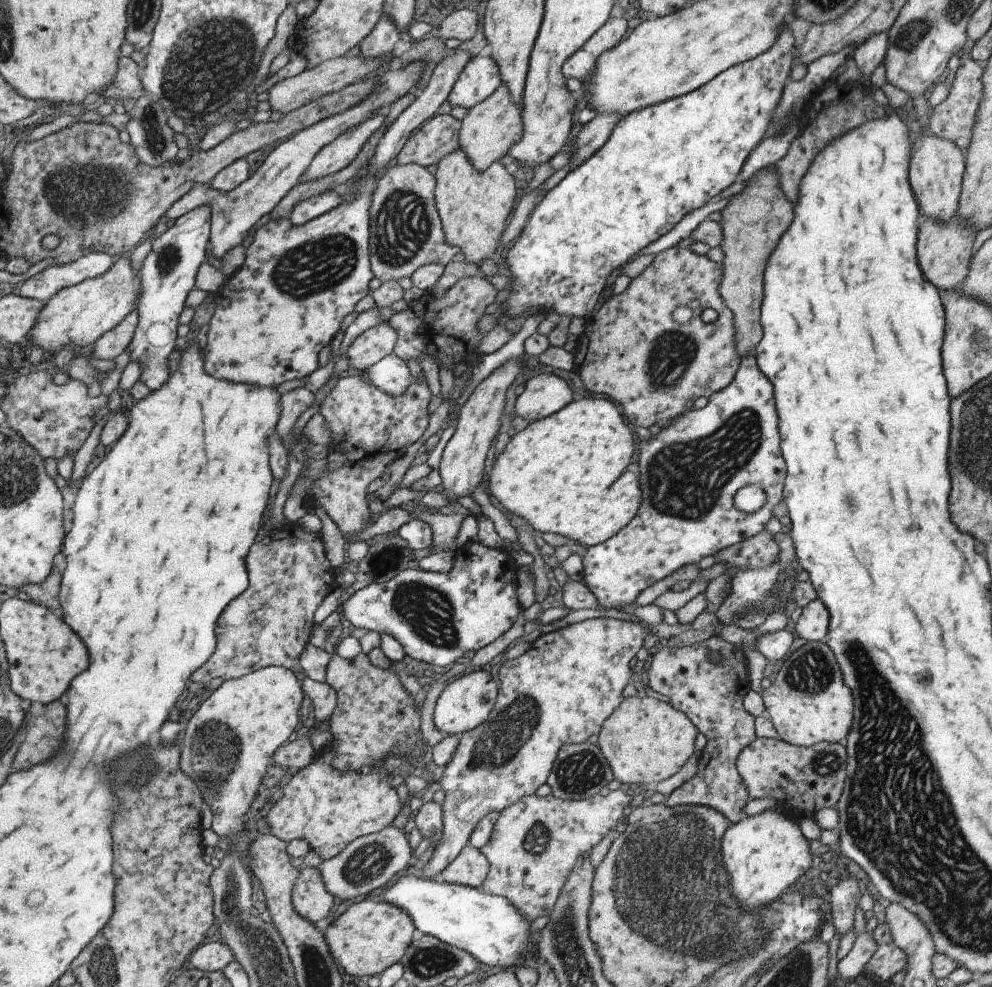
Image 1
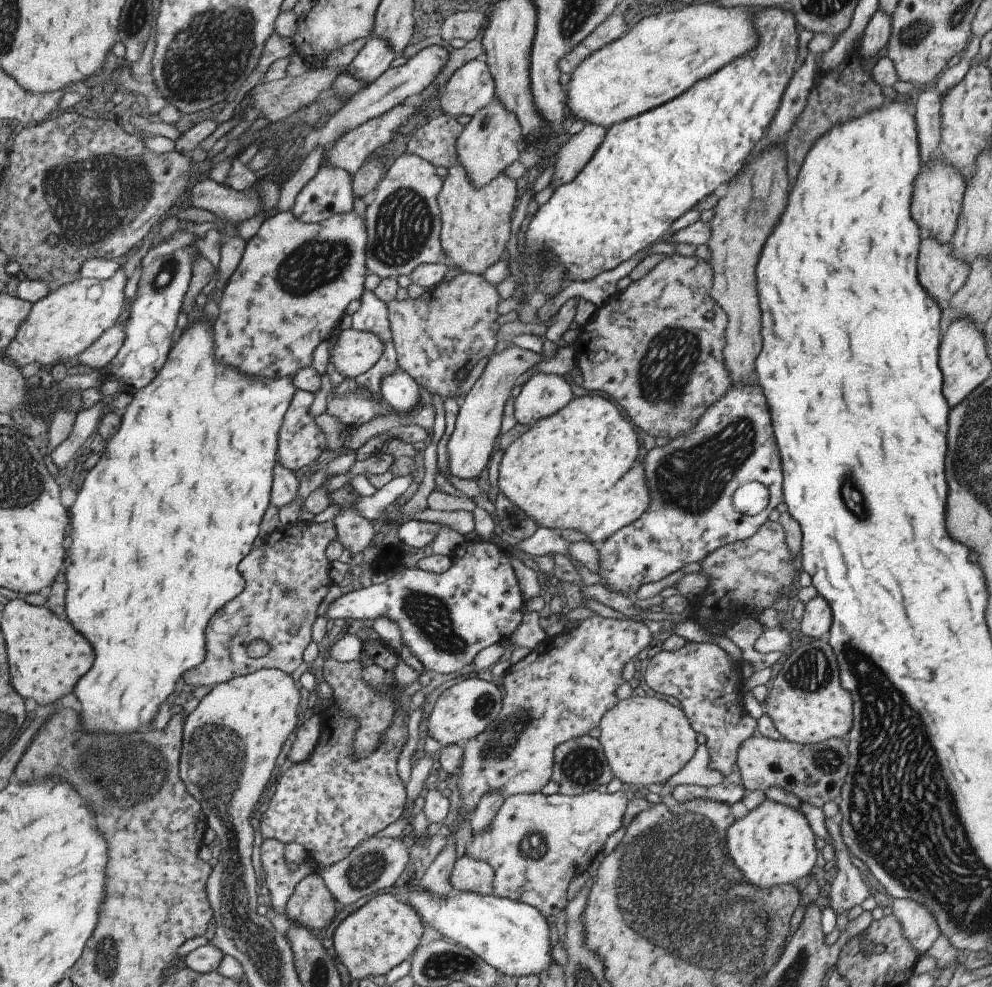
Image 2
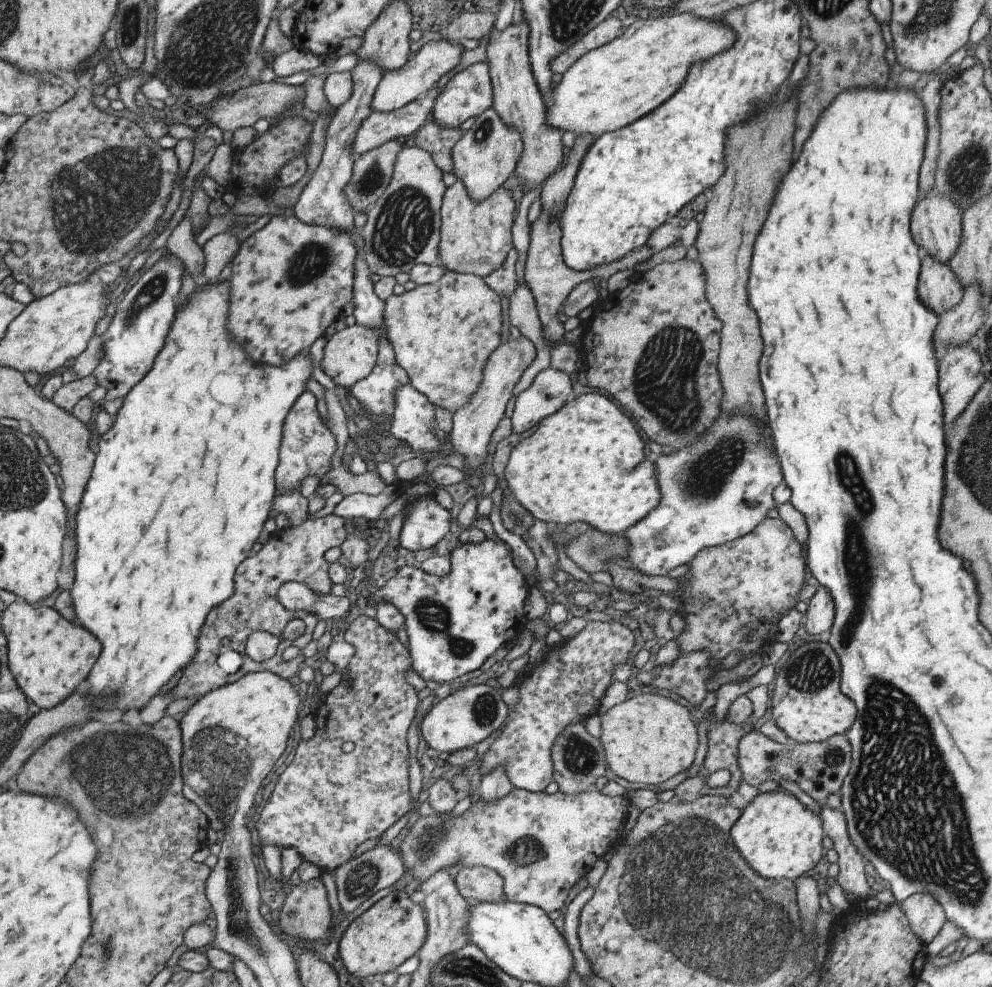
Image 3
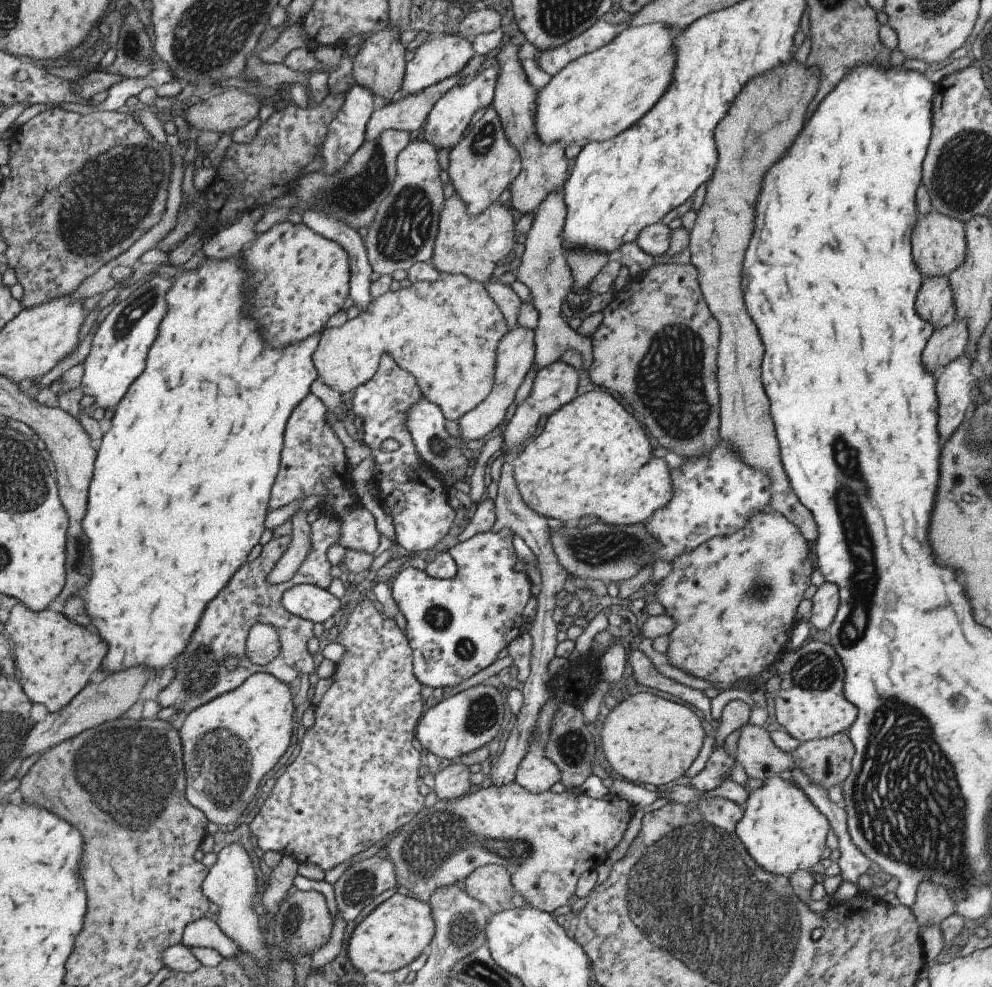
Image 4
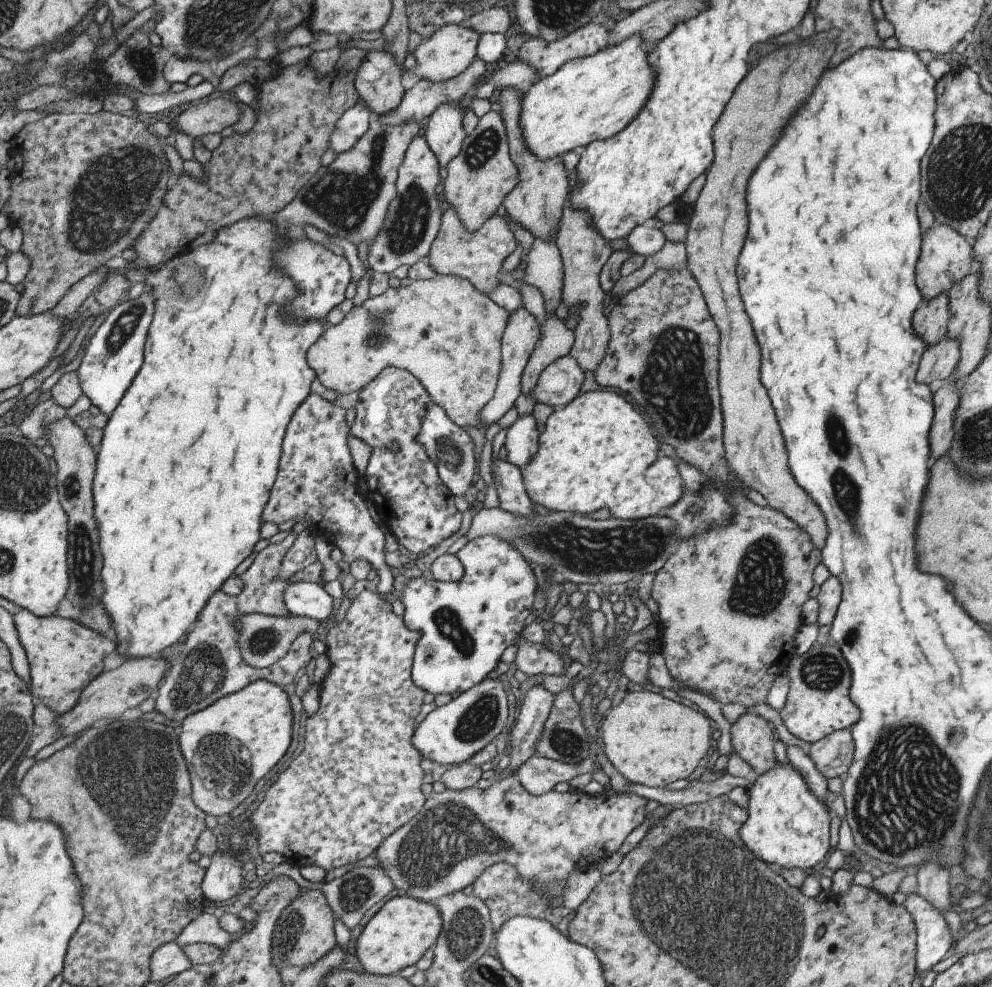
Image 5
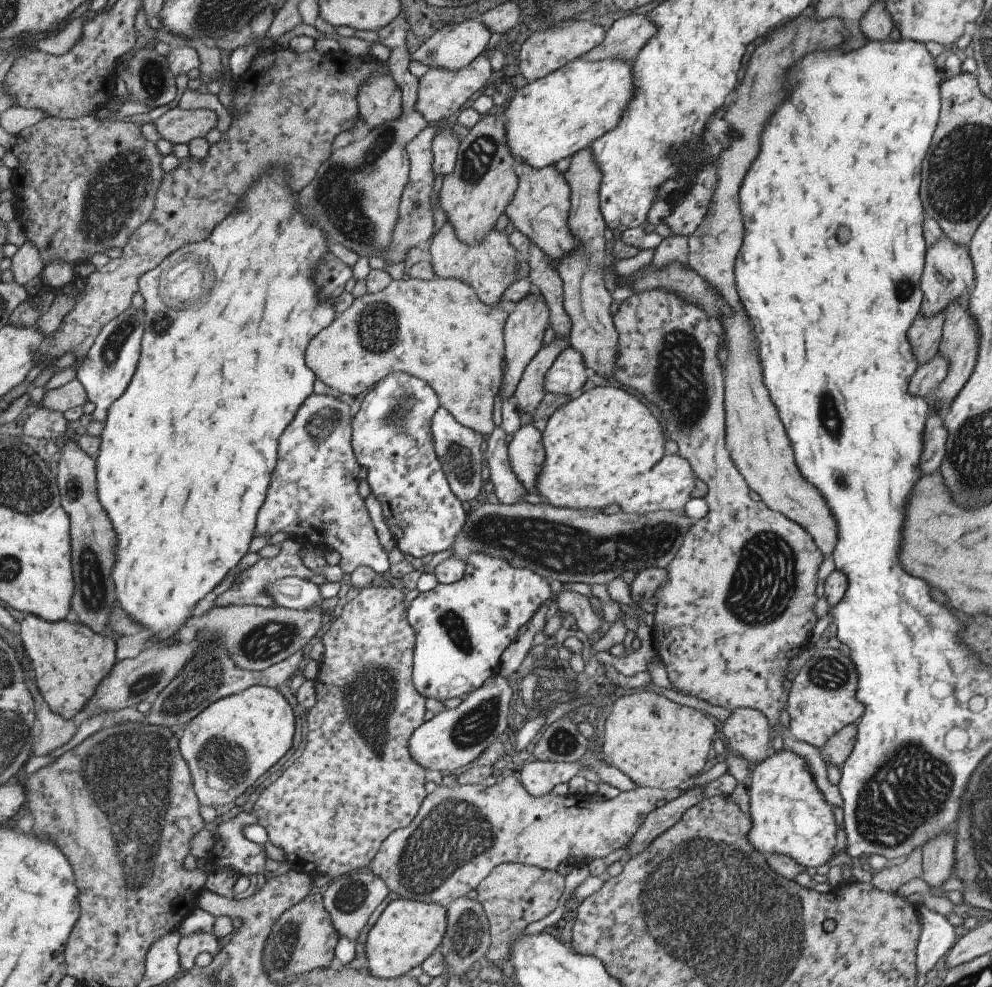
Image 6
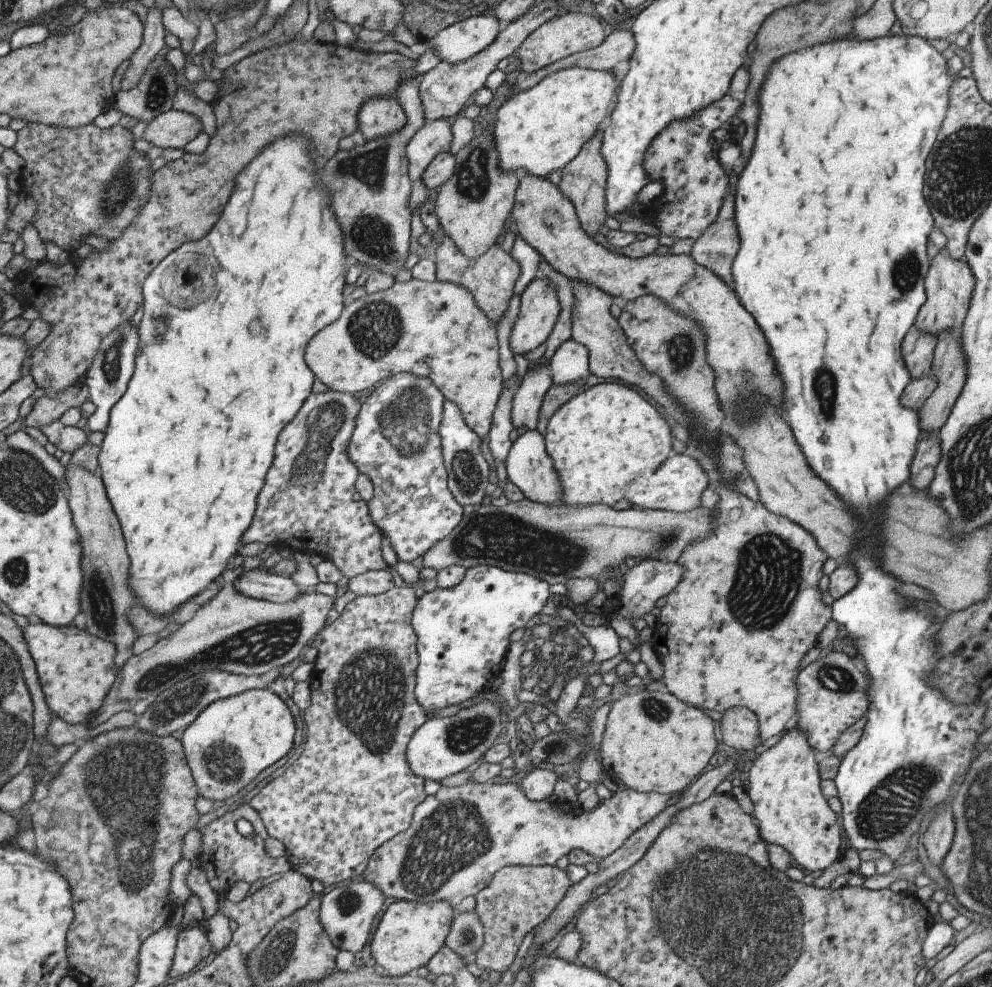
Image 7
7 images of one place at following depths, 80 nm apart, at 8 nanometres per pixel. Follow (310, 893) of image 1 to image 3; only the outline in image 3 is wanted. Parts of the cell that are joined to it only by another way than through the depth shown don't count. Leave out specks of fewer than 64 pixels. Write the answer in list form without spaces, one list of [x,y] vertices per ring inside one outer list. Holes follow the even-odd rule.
[[[321,879],[301,882],[290,890],[278,909],[279,930],[291,939],[317,943],[330,926],[332,912]]]

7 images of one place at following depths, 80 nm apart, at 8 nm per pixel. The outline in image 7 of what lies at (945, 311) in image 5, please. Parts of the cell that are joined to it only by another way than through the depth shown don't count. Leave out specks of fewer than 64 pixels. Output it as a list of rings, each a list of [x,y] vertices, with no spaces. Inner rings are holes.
[[[913,326],[909,328],[901,342],[901,358],[909,378],[923,378],[929,374],[935,343],[935,335],[917,332]]]

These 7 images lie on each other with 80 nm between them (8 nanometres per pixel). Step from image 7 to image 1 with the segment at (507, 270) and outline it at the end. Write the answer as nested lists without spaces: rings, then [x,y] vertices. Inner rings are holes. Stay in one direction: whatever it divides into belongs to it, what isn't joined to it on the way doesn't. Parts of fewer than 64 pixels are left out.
[[[459,148],[444,156],[436,166],[434,205],[441,219],[444,241],[461,252],[462,262],[479,265],[495,252],[507,226],[505,220],[516,192],[512,171],[495,161],[483,172],[477,172]]]

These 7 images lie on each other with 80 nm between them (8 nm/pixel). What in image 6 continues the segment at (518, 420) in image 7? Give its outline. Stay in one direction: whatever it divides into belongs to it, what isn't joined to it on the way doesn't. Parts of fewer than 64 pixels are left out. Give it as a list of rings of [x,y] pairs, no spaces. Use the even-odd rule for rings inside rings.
[[[555,337],[548,346],[540,348],[525,365],[512,394],[516,412],[531,416],[541,402],[544,392],[544,378],[555,360],[556,354],[567,346],[567,337]]]

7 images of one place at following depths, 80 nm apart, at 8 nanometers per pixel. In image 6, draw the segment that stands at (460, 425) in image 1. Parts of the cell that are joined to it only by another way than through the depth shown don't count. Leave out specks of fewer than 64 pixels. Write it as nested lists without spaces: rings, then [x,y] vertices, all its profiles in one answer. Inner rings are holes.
[[[529,290],[523,296],[517,298],[515,309],[506,316],[505,324],[502,330],[502,339],[504,344],[505,359],[505,386],[503,388],[504,399],[514,393],[516,384],[520,379],[525,365],[533,358],[533,355],[540,349],[543,342],[543,332],[550,326],[548,319],[548,304],[539,290]]]

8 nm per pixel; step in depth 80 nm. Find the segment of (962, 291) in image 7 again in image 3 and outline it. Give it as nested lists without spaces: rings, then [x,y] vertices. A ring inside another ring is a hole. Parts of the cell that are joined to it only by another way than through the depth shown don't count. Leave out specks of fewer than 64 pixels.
[[[933,190],[929,191],[921,202],[917,202],[913,214],[911,214],[911,234],[913,234],[913,242],[917,242],[915,246],[923,248],[925,254],[938,263],[945,263],[952,257],[959,246],[961,238],[962,214],[949,199],[942,199]]]

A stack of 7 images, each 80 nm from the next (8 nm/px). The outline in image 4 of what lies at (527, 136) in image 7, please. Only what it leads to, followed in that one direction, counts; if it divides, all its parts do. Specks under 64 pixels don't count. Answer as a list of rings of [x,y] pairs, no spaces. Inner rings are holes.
[[[661,23],[631,27],[613,37],[611,42],[593,52],[569,61],[539,90],[534,100],[533,128],[537,138],[545,145],[560,143],[563,148],[571,142],[601,142],[637,122],[656,102],[672,81],[672,68],[676,65],[672,42],[679,31]]]

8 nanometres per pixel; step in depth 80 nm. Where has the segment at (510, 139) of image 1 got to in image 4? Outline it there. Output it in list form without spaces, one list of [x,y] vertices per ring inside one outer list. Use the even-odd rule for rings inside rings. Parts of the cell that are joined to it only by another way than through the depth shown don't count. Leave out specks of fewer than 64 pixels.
[[[492,108],[485,109],[463,137],[448,152],[448,181],[464,204],[468,215],[478,215],[499,198],[510,182],[520,173],[520,158],[517,151],[507,142],[499,117]]]

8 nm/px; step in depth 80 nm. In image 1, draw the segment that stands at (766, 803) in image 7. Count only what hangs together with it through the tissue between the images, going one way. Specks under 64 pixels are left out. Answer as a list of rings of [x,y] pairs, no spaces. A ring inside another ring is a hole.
[[[779,807],[731,823],[723,833],[722,863],[729,877],[731,894],[742,909],[766,906],[809,870],[812,855],[798,823]]]

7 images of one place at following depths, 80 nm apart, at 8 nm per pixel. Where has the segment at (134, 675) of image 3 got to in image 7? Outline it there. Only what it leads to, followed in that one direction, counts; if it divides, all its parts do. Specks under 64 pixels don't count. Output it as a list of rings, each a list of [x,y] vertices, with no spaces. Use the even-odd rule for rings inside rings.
[[[287,134],[273,140],[261,148],[257,154],[233,180],[233,194],[227,198],[223,212],[215,226],[197,242],[189,241],[173,249],[142,283],[144,309],[137,328],[141,334],[141,350],[137,351],[137,370],[133,370],[133,382],[125,390],[125,398],[113,407],[112,417],[104,432],[102,451],[100,452],[101,478],[106,486],[119,520],[121,532],[125,538],[127,556],[131,560],[130,587],[135,588],[136,605],[145,607],[154,615],[172,615],[177,606],[185,605],[201,588],[220,577],[227,560],[237,555],[241,534],[249,526],[255,510],[257,492],[263,486],[263,478],[273,460],[273,444],[279,430],[297,414],[303,401],[312,392],[315,375],[303,364],[303,350],[309,338],[317,334],[327,324],[339,318],[343,304],[343,286],[345,286],[345,254],[343,254],[343,236],[335,222],[335,216],[329,208],[329,194],[325,186],[317,184],[317,172],[311,162],[309,150],[310,138],[303,134]],[[185,276],[185,278],[183,278]],[[187,280],[191,290],[179,290]],[[199,280],[199,282],[197,282]],[[187,294],[187,296],[185,296]],[[185,296],[185,298],[183,298]]]

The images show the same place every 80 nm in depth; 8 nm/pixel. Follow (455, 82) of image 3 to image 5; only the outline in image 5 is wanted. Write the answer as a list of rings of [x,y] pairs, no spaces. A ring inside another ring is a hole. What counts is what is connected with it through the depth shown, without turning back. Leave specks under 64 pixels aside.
[[[506,59],[504,64],[500,64],[500,68],[492,72],[491,77],[486,80],[482,86],[475,89],[478,99],[488,99],[492,94],[494,86],[516,87],[522,93],[529,88],[531,83],[538,81],[540,78],[535,74],[535,70],[529,66],[529,63],[521,62],[521,60],[510,61]],[[461,101],[457,105],[438,106],[427,119],[424,137],[440,167],[445,167],[457,156],[465,138],[461,128],[463,112],[459,110],[460,104]]]

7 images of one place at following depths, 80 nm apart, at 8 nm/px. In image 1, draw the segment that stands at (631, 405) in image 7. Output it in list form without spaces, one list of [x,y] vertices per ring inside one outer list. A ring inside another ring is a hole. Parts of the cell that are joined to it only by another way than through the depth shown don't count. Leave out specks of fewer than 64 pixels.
[[[605,398],[572,400],[557,412],[530,422],[515,434],[489,472],[489,492],[509,512],[526,520],[536,533],[553,532],[588,547],[613,536],[639,509],[641,491],[631,467],[633,436],[615,404]]]

